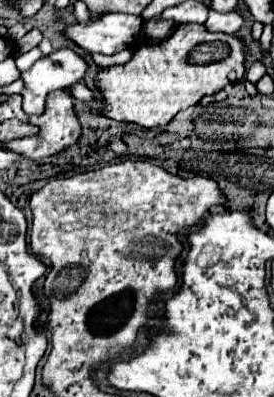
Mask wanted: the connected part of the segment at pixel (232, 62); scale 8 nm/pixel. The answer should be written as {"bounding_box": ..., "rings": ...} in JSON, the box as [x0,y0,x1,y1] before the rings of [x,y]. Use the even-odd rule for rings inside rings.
{"bounding_box":[98,24,248,128],"rings":[[[178,24],[176,30],[172,32],[170,38],[156,42],[156,44],[146,44],[134,50],[134,56],[130,62],[124,66],[110,66],[104,68],[98,74],[98,88],[102,92],[102,106],[98,108],[106,116],[118,122],[136,122],[146,128],[156,128],[168,124],[180,110],[186,110],[188,106],[198,104],[198,100],[206,94],[216,94],[224,90],[230,84],[236,84],[242,80],[246,72],[246,58],[248,58],[248,44],[242,36],[236,34],[216,34],[206,30],[204,24],[194,24],[194,26],[184,26]],[[190,54],[202,54],[208,56],[206,62],[190,62]]]}

